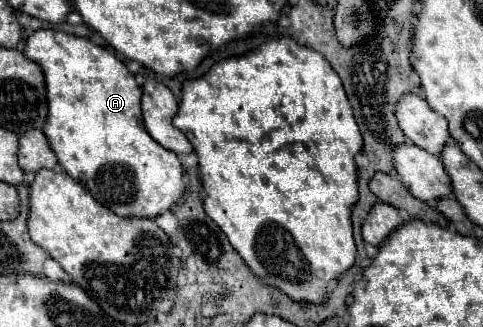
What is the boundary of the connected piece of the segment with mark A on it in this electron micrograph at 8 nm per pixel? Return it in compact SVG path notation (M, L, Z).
M53 29L35 31L27 39L27 47L23 53L39 63L45 71L49 99L49 119L45 123L45 135L65 173L85 183L99 203L121 217L149 219L161 215L163 211L169 211L173 205L179 203L185 193L183 167L179 163L179 157L149 139L149 133L141 123L143 89L141 85L137 85L127 65L115 57L115 53L95 45L87 37L75 37Z

